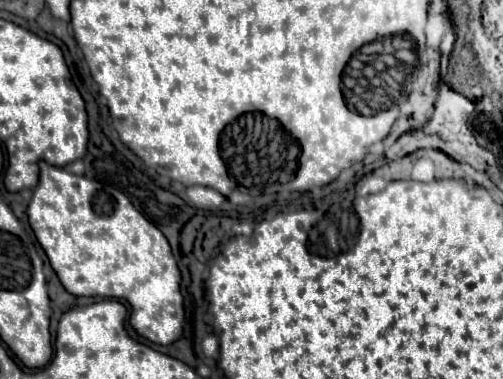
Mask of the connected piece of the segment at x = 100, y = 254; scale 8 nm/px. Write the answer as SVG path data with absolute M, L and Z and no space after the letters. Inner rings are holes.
M39 163L41 177L27 207L29 223L63 287L73 295L113 297L131 305L131 325L145 339L169 345L183 333L181 271L167 237L117 189Z

